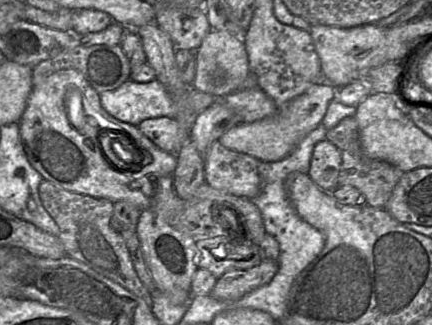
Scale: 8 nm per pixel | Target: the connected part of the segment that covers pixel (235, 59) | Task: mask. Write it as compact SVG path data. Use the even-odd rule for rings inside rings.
M211 29L195 50L196 71L193 88L222 98L239 89L250 73L248 55L242 37Z

